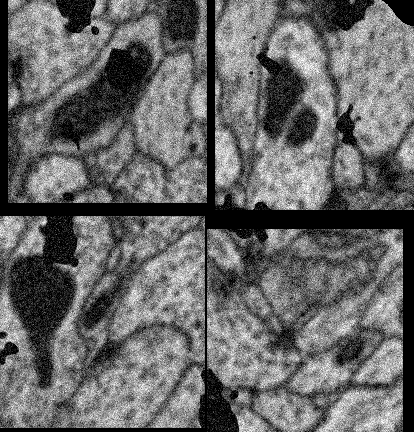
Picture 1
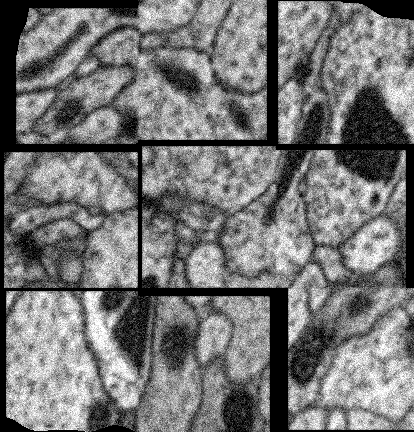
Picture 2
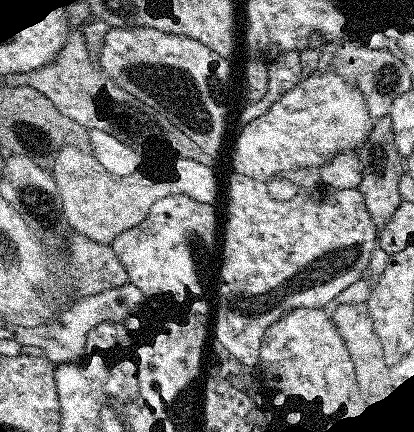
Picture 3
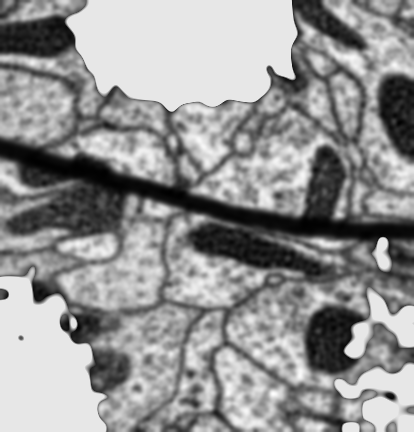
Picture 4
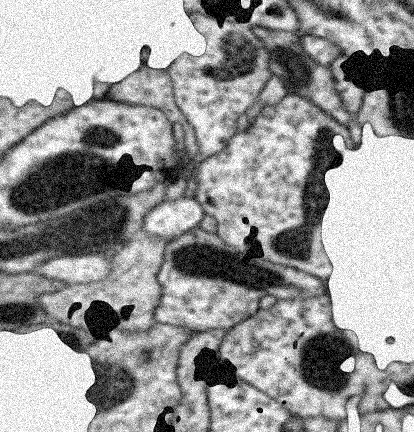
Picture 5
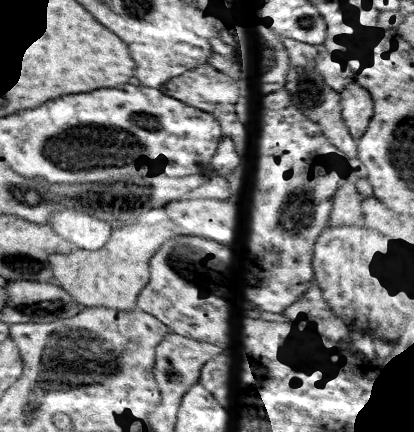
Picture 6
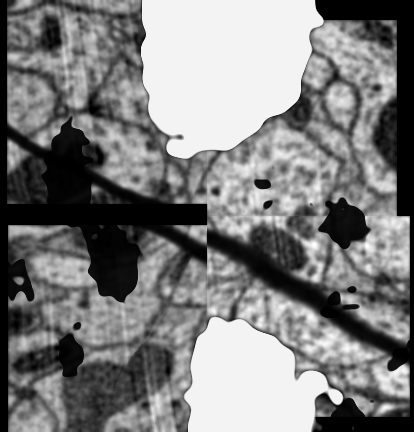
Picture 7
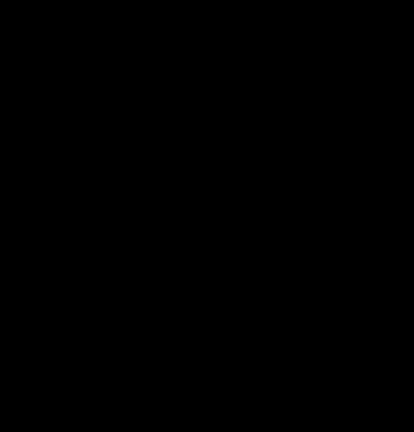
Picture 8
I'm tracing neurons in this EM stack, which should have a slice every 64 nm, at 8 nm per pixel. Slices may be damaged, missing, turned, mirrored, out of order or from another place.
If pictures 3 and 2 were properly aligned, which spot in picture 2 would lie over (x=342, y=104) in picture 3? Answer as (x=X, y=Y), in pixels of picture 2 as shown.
(x=37, y=166)

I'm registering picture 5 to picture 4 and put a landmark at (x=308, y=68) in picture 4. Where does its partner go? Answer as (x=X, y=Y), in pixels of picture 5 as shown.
(x=309, y=54)

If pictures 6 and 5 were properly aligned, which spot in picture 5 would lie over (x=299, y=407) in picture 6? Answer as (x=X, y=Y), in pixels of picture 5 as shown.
(x=379, y=378)

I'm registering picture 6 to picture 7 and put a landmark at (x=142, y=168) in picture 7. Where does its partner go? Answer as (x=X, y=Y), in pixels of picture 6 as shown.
(x=190, y=143)

